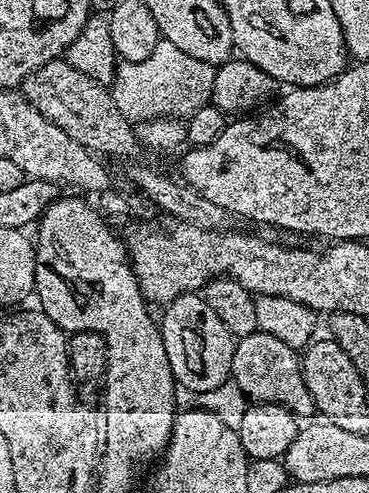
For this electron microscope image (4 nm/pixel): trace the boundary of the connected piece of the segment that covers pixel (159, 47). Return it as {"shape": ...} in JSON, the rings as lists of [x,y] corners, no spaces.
{"shape":[[[161,40],[154,44],[154,52],[141,62],[120,62],[110,83],[112,99],[118,104],[118,112],[134,124],[145,120],[187,120],[198,108],[212,101],[216,67],[202,60],[178,52],[174,44]]]}

